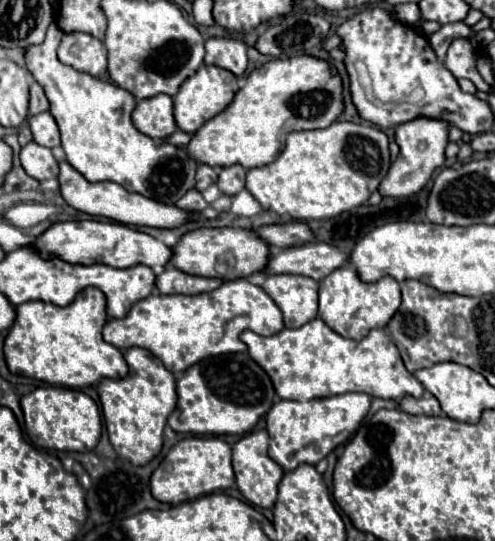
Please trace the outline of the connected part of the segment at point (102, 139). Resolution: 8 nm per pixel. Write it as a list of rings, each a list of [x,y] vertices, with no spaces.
[[[53,23],[47,29],[45,41],[41,45],[31,45],[25,49],[25,65],[33,79],[45,89],[45,95],[49,99],[49,111],[55,117],[59,131],[61,131],[61,145],[65,151],[67,161],[77,169],[89,183],[101,183],[101,181],[113,181],[125,187],[131,193],[145,195],[149,199],[155,199],[159,203],[175,205],[189,189],[195,187],[195,169],[197,161],[181,147],[169,145],[165,139],[153,139],[145,137],[137,127],[133,125],[131,113],[135,105],[135,97],[109,81],[101,81],[89,73],[81,73],[69,65],[63,65],[57,59],[57,47],[63,37],[63,31]]]

